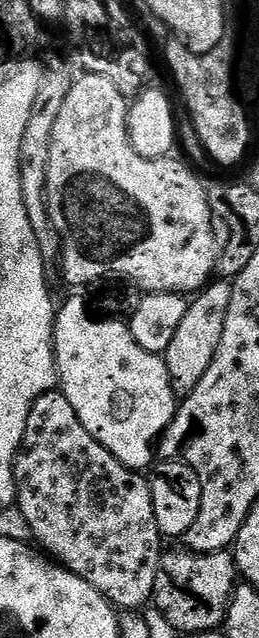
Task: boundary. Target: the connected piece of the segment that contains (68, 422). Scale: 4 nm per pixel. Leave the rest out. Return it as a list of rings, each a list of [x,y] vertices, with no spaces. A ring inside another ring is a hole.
[[[53,390],[36,399],[28,419],[28,430],[31,433],[30,443],[16,462],[16,499],[32,526],[35,539],[44,543],[43,551],[97,588],[117,609],[140,608],[149,603],[162,555],[162,537],[154,514],[149,477],[137,469],[127,468],[114,458],[114,454],[110,454],[110,450],[106,450],[106,446],[98,443],[90,430],[82,426],[74,406],[70,406],[63,391]]]

